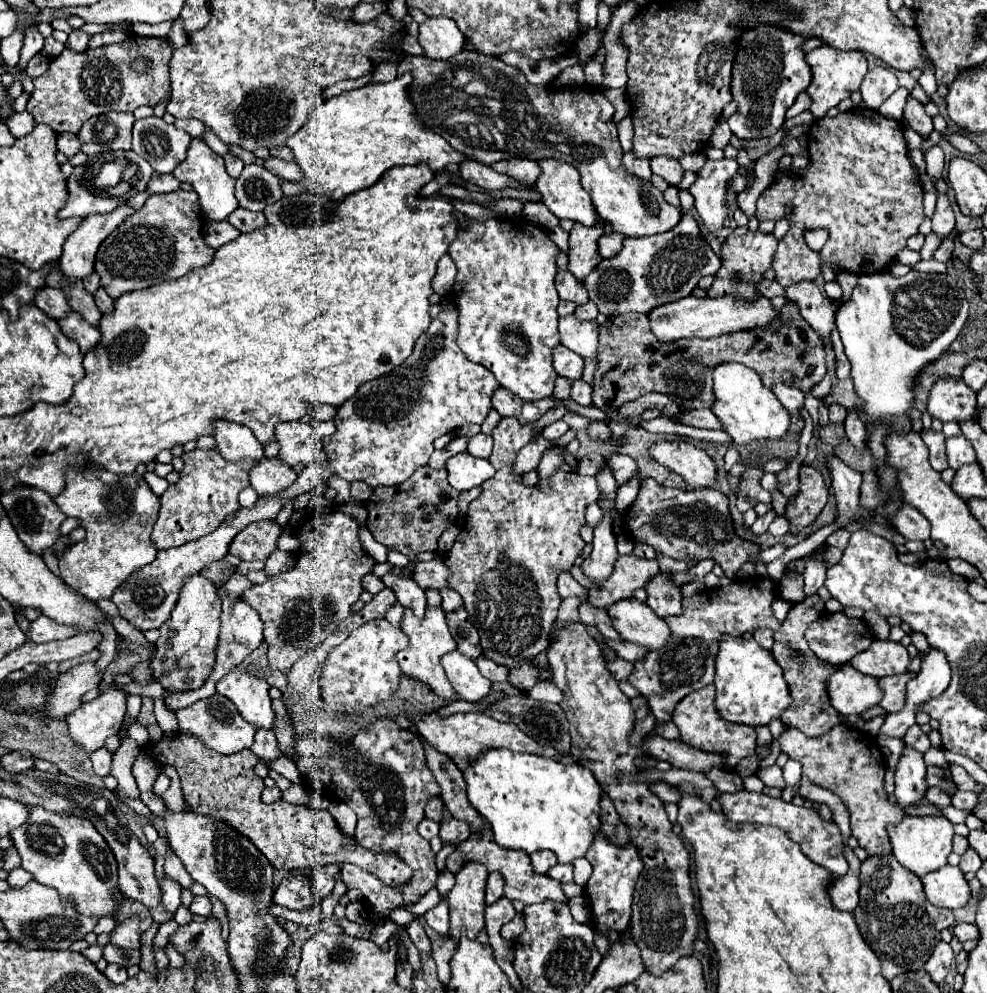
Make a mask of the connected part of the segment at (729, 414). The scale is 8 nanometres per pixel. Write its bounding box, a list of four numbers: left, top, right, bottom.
[710,363,790,443]

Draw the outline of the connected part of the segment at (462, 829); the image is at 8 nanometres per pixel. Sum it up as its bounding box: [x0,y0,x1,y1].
[440,819,470,847]

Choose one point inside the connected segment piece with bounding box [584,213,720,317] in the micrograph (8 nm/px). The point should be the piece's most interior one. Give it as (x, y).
(650, 271)

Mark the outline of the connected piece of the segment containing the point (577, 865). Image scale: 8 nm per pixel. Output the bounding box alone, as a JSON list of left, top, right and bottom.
[572,857,592,887]

